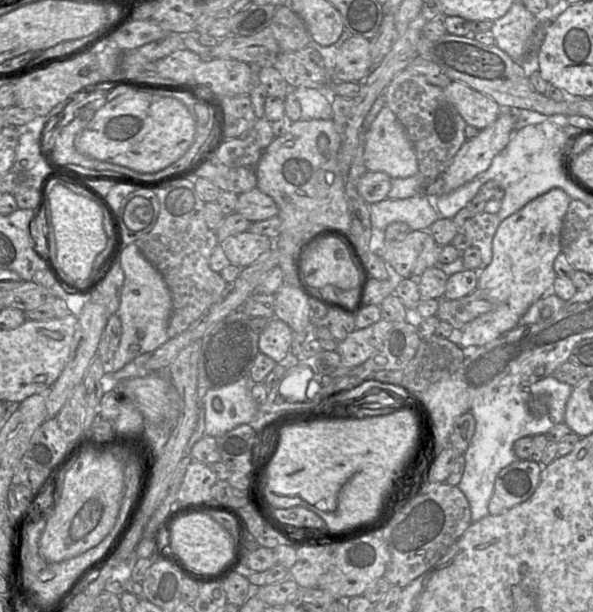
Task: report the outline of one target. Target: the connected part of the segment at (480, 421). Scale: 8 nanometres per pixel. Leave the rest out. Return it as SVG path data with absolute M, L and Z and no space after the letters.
M552 375L538 382L518 385L498 385L492 392L478 398L470 409L475 418L475 432L465 451L465 469L458 487L467 498L472 524L489 516L488 505L498 473L516 460L513 445L525 436L545 434L558 423L564 422L566 403L573 387Z

